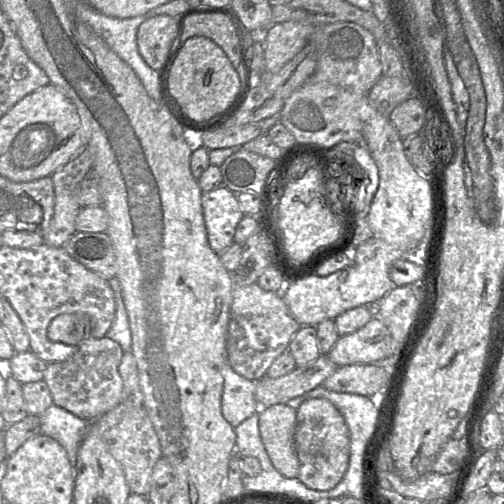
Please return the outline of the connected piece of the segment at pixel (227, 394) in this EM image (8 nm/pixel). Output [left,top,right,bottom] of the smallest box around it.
[222,365,260,428]

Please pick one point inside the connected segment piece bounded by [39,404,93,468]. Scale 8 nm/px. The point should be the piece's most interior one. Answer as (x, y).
(69, 430)

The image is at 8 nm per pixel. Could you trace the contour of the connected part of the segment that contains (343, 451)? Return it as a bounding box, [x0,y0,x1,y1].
[295,398,350,490]

